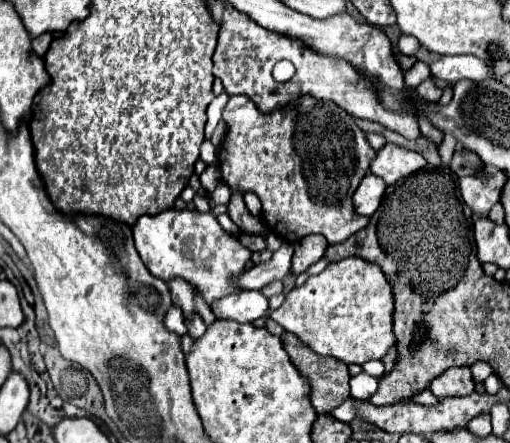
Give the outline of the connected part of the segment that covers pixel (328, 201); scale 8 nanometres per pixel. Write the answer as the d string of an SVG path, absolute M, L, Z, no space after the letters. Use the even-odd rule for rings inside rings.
M246 95L230 97L224 107L222 119L226 121L226 137L220 145L220 169L222 181L230 187L244 185L244 191L254 191L262 203L262 217L284 241L298 241L306 235L318 233L328 239L330 245L346 241L350 235L366 227L368 219L354 213L352 193L362 177L368 173L370 161L376 151L368 145L366 135L358 129L354 119L332 101L316 101L304 97L298 103L290 103L284 109L262 115Z

